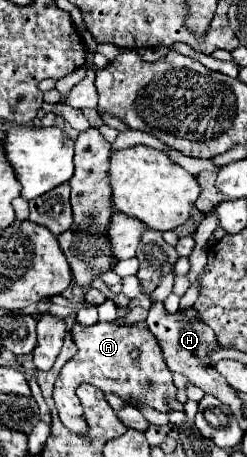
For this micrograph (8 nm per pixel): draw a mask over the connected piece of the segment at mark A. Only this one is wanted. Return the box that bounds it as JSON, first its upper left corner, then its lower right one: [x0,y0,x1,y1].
[53,322,177,434]

